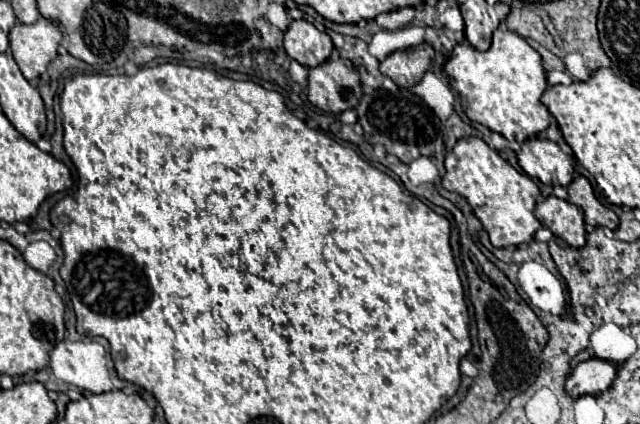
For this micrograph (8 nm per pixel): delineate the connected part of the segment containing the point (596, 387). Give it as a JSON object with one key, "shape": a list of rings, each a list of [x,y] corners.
{"shape":[[[590,357],[574,367],[572,375],[566,381],[566,393],[572,397],[586,393],[596,395],[614,383],[616,373],[618,369],[610,361],[596,361],[596,357]]]}

